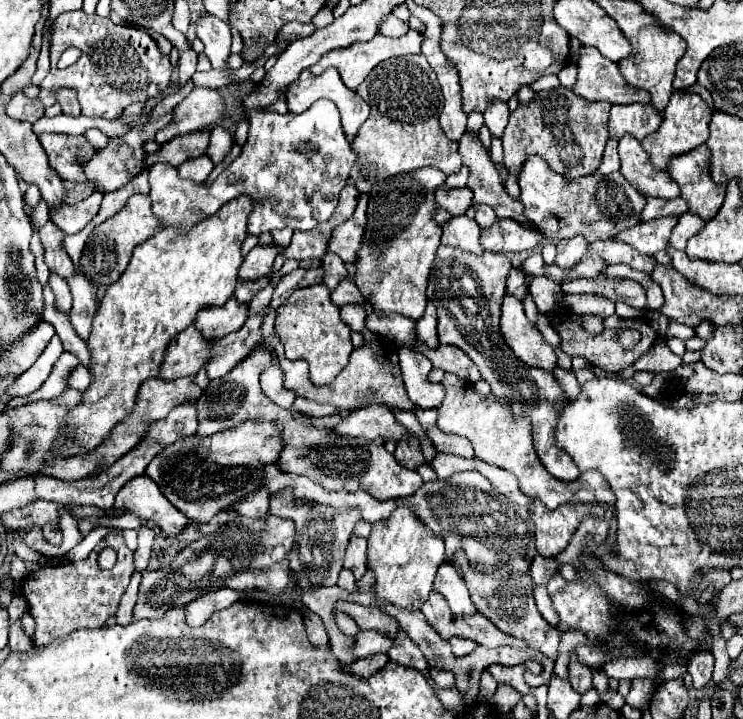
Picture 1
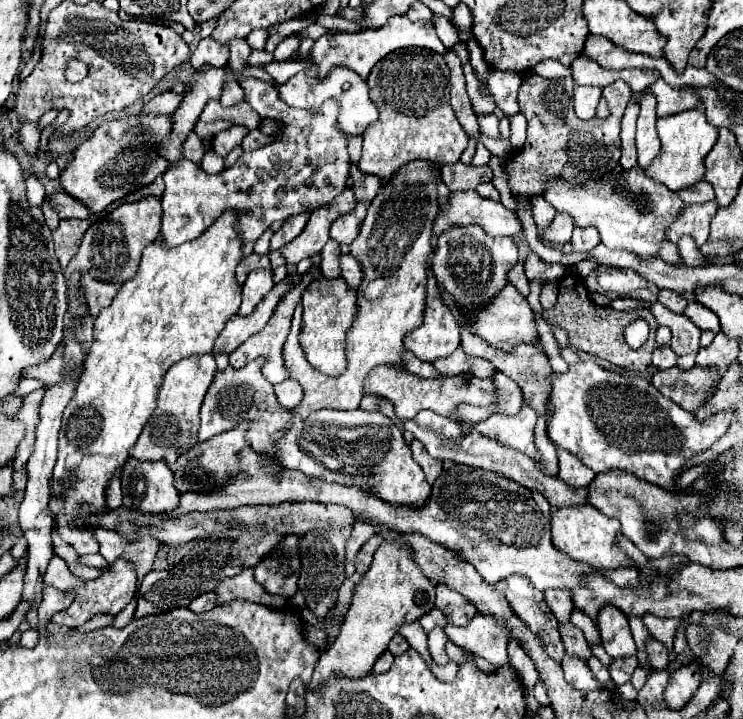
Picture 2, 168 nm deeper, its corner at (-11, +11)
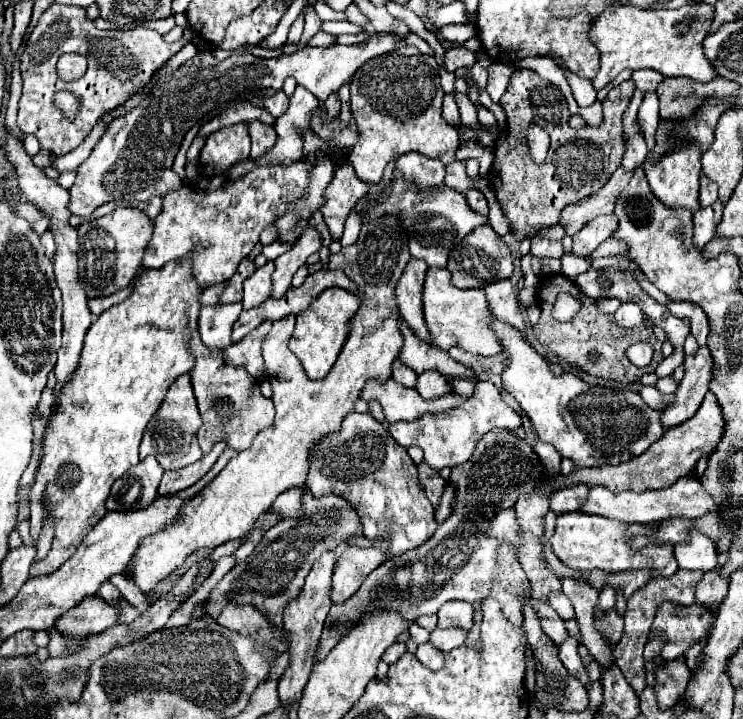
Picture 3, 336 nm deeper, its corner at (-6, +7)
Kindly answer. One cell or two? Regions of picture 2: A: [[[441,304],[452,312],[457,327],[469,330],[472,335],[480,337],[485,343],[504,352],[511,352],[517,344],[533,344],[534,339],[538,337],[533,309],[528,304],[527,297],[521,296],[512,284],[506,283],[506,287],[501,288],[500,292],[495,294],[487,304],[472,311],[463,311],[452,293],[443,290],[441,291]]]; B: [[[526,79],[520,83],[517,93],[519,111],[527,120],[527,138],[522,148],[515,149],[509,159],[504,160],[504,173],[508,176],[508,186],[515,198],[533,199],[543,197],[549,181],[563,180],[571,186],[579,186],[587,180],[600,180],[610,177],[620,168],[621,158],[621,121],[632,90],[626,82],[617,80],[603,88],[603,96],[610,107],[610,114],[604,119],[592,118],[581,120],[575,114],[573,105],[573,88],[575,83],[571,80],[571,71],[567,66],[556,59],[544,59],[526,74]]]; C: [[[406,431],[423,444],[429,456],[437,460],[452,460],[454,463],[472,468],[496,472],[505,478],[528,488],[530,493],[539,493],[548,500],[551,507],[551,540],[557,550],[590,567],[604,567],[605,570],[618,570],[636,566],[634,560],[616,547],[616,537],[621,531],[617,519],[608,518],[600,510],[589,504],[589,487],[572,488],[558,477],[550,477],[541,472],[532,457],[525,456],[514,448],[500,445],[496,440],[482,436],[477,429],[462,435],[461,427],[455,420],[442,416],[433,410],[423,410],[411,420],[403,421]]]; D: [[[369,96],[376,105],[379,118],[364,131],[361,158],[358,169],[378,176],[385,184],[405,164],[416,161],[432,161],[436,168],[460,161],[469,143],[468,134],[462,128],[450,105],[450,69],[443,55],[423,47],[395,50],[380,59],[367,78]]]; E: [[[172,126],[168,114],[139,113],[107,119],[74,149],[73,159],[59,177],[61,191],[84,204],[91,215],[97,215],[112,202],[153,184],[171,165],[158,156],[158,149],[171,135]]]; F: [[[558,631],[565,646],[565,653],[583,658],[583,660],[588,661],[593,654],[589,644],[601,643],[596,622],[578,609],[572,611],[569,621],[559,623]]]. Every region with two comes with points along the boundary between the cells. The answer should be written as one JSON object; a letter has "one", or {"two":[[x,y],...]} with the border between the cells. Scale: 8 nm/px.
{"A":"one","B":{"two":[[530,72],[538,73],[548,78],[570,76]]},"C":{"two":[[588,504],[569,506],[551,507]]},"D":"one","E":"one","F":{"two":[[568,621],[581,631],[589,643]]}}

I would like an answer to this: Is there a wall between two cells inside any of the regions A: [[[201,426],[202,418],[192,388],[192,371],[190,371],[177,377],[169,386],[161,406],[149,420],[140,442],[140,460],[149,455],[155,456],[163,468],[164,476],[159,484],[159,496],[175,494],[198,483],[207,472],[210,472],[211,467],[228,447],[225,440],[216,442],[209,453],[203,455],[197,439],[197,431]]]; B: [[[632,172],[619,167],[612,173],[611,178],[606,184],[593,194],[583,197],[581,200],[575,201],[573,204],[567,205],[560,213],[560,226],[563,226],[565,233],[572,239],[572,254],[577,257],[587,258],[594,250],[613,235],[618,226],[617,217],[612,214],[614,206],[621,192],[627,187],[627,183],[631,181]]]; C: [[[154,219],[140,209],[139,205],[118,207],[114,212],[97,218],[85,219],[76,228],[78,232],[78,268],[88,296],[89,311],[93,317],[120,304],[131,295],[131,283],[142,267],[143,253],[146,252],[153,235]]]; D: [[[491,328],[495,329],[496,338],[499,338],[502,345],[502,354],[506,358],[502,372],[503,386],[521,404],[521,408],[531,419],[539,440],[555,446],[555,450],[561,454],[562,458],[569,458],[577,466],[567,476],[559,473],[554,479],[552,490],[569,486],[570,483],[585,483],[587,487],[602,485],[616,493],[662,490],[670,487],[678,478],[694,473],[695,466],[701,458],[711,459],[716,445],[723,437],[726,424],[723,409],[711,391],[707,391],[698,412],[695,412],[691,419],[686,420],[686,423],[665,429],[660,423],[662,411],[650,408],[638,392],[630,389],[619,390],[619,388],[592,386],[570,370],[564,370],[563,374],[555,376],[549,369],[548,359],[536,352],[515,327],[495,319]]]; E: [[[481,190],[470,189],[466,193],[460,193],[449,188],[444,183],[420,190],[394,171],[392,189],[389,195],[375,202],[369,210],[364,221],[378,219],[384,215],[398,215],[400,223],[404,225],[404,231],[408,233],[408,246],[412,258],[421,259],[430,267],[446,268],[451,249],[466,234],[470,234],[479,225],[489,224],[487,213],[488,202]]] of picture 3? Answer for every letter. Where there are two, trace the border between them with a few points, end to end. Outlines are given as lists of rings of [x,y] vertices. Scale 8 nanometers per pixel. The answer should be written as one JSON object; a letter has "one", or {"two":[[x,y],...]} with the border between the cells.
{"A":{"two":[[204,455],[193,463],[178,469],[164,471]]},"B":{"two":[[611,213],[597,215],[590,219],[571,236]]},"C":{"two":[[130,285],[108,295],[88,299]]},"D":{"two":[[665,429],[662,435],[638,456],[631,457],[623,463],[577,467]]},"E":{"two":[[465,193],[466,203],[474,211],[486,215]]}}

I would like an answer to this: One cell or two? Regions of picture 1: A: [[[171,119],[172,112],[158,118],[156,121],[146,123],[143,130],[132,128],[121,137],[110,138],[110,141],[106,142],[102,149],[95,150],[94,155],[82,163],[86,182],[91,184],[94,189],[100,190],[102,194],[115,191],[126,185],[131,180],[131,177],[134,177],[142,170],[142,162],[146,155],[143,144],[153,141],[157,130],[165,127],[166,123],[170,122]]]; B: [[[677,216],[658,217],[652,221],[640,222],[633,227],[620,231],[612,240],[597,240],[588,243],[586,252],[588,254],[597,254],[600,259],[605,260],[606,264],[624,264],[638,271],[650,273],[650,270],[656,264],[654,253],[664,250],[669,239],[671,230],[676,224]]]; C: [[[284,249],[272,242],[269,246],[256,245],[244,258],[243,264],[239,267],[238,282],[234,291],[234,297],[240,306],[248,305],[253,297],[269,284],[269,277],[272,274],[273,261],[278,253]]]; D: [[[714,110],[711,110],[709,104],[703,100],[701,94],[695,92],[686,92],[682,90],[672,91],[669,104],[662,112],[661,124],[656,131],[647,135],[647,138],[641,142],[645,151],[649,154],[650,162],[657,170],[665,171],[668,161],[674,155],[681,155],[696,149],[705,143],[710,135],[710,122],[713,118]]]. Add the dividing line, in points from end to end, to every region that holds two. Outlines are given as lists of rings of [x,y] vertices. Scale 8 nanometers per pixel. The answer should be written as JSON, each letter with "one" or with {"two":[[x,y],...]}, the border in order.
{"A":"one","B":{"two":[[612,240],[616,239],[627,242],[641,254],[650,254],[652,256]]},"C":{"two":[[267,277],[248,281],[239,280]]},"D":"one"}

